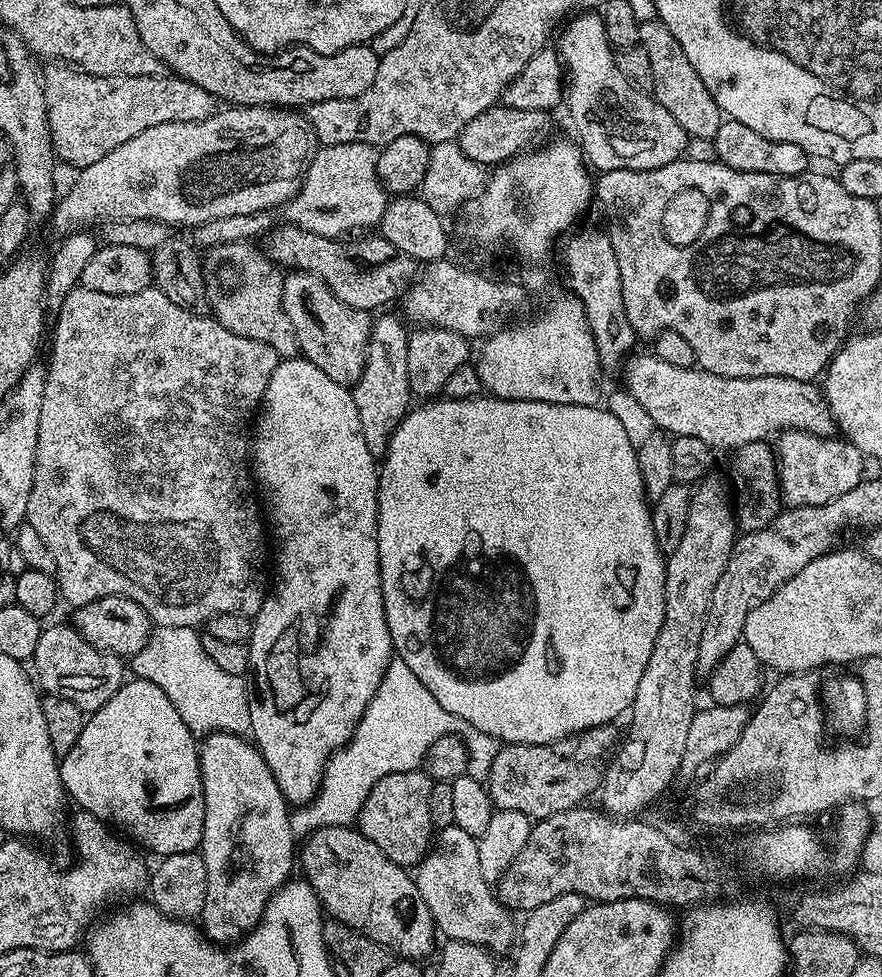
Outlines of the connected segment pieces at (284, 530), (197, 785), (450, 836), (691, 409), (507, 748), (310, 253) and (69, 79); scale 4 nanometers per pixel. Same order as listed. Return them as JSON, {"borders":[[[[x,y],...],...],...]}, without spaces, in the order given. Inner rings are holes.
{"borders":[[[[303,358],[281,359],[266,386],[262,411],[255,421],[254,431],[250,436],[250,475],[258,489],[263,511],[266,513],[266,524],[270,529],[271,539],[272,536],[276,539],[276,576],[274,572],[274,583],[252,620],[252,638],[248,644],[248,653],[252,659],[250,680],[254,685],[254,695],[248,701],[252,727],[250,736],[259,748],[266,766],[270,766],[270,774],[274,774],[274,782],[278,782],[278,790],[282,790],[289,805],[303,806],[310,803],[319,792],[328,759],[352,739],[366,706],[374,698],[386,674],[386,666],[394,658],[392,639],[384,613],[384,599],[380,593],[378,518],[376,517],[380,481],[378,460],[370,454],[370,450],[366,450],[366,438],[362,438],[362,422],[358,422],[358,406],[354,406],[351,391],[345,385],[334,382],[334,378],[322,374],[322,370],[314,366],[314,362]]],[[[132,678],[121,684],[117,692],[97,712],[91,713],[85,719],[82,734],[78,734],[78,742],[74,742],[74,750],[70,750],[70,754],[63,756],[59,761],[59,765],[60,781],[64,783],[65,793],[71,799],[72,796],[76,799],[75,807],[94,814],[98,819],[103,820],[105,824],[119,830],[129,841],[135,842],[141,849],[149,848],[150,851],[157,852],[157,857],[160,858],[170,854],[194,852],[199,849],[202,842],[202,830],[204,829],[204,795],[202,794],[198,740],[186,726],[186,722],[182,722],[182,714],[178,714],[178,710],[174,710],[174,702],[170,702],[170,698],[166,698],[166,694],[162,694],[162,690],[158,686],[154,686],[154,682]]],[[[457,824],[435,833],[432,847],[414,872],[422,902],[430,906],[437,929],[448,940],[475,942],[493,954],[507,953],[518,936],[518,924],[513,913],[501,904],[493,885],[482,878],[478,863],[477,837],[466,834]],[[512,944],[512,945],[511,945]]],[[[651,354],[633,355],[623,365],[623,372],[623,387],[638,400],[647,414],[650,414],[657,429],[673,437],[702,438],[702,442],[709,444],[713,450],[720,448],[735,450],[741,448],[743,444],[759,440],[767,441],[781,432],[792,430],[802,430],[815,436],[831,436],[834,432],[832,412],[824,400],[823,391],[815,383],[807,380],[795,380],[785,376],[726,378],[718,374],[710,374],[699,367],[670,366],[667,362],[662,362],[662,358]]],[[[615,723],[594,726],[590,730],[582,730],[565,740],[556,740],[553,744],[504,744],[498,750],[498,758],[494,758],[494,766],[490,766],[490,774],[486,787],[493,805],[499,810],[518,810],[518,814],[526,814],[533,821],[545,820],[554,814],[562,814],[571,808],[579,808],[592,791],[601,787],[604,769],[610,763],[610,757],[617,747]]],[[[285,223],[283,227],[273,227],[267,233],[268,259],[288,270],[312,273],[339,300],[354,310],[375,313],[380,310],[375,308],[380,308],[391,300],[399,301],[408,291],[409,284],[417,279],[417,261],[394,250],[394,246],[390,246],[390,242],[383,240],[379,234],[331,240],[322,234],[310,234],[310,230],[296,228],[290,223]],[[364,238],[365,240],[360,240]]],[[[48,66],[44,73],[44,97],[46,98],[46,118],[52,135],[52,151],[57,161],[65,160],[79,170],[106,158],[110,150],[130,142],[134,134],[150,130],[150,126],[162,126],[166,122],[202,122],[217,111],[218,101],[202,86],[183,80],[175,74],[158,76],[95,76],[71,66]]]]}

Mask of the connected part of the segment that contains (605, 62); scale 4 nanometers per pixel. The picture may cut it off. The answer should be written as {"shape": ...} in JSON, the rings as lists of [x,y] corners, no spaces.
{"shape":[[[592,10],[581,13],[581,16],[573,15],[563,25],[558,55],[566,73],[568,116],[576,127],[575,139],[587,163],[601,173],[623,168],[650,170],[681,159],[688,150],[688,132],[674,122],[670,110],[659,104],[655,96],[645,94],[622,78],[602,18]]]}

